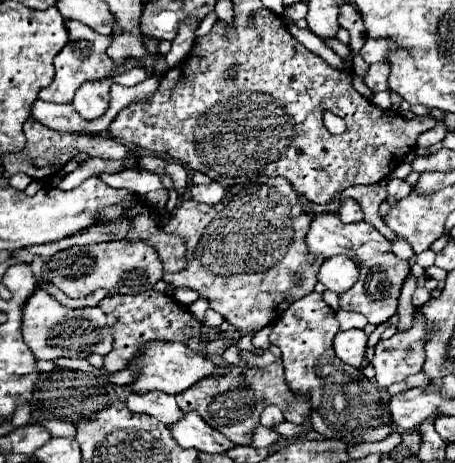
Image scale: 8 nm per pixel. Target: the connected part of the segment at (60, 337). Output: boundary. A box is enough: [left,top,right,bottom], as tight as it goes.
[20,288,112,360]

